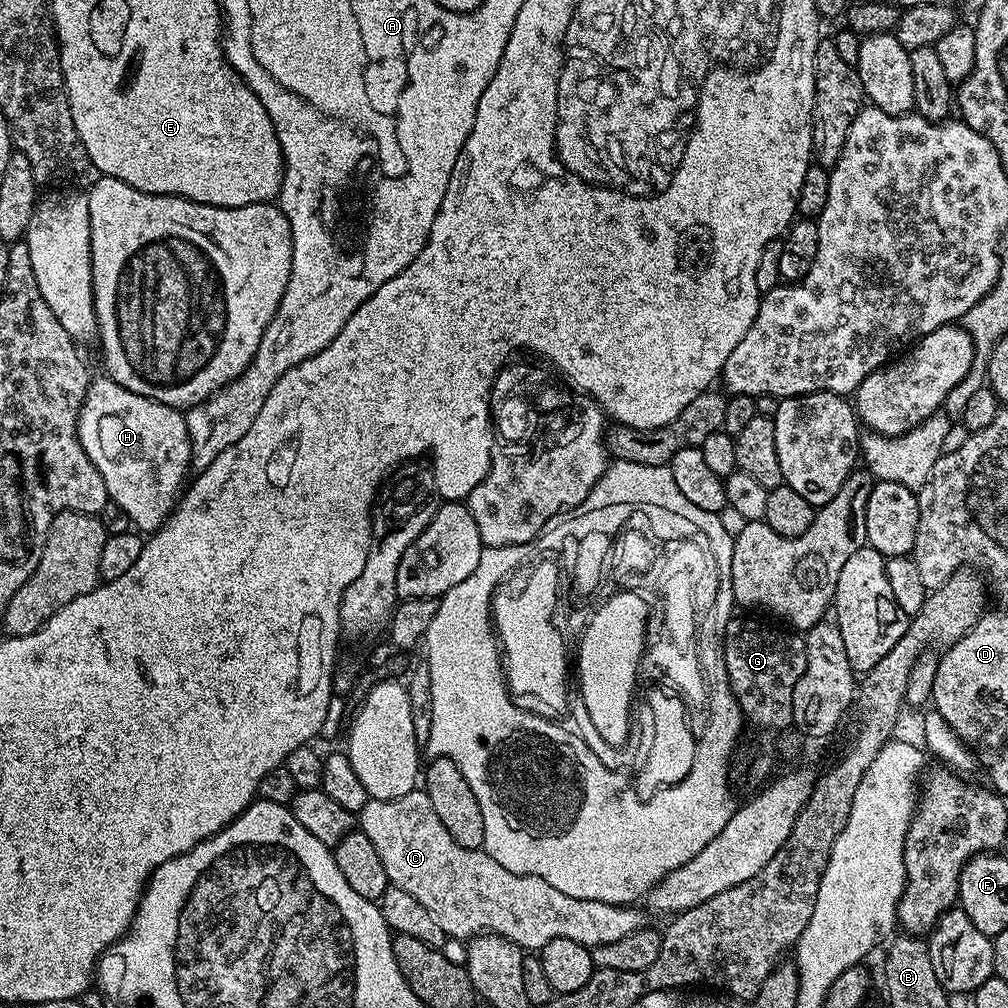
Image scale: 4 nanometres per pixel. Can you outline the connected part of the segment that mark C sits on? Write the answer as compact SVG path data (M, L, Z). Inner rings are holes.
M414 790L393 800L369 799L368 805L358 813L358 828L366 834L366 838L370 838L370 842L374 842L374 850L378 850L382 866L386 866L389 881L395 887L406 890L406 894L418 898L418 902L430 910L430 918L442 926L445 937L467 942L482 932L493 932L525 950L538 950L546 946L546 942L554 942L554 938L570 938L594 949L606 946L606 942L618 942L626 938L626 934L634 934L634 930L646 927L639 907L570 898L570 894L554 890L554 886L542 878L523 876L506 870L506 866L498 866L498 862L494 862L494 858L481 849L458 846L458 842L450 838L446 826L442 826L438 814L434 814L434 806L423 790Z

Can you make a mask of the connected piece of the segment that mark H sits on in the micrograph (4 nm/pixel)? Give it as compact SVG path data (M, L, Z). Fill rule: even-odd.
M101 374L97 380L95 377L88 385L88 393L84 396L76 423L76 436L90 462L94 462L98 474L102 474L109 501L116 503L121 513L136 523L133 524L135 531L141 534L158 531L181 499L186 484L184 475L189 475L192 462L192 447L184 417L181 409L171 408L142 394L134 394L134 390L126 390L126 386L114 382L107 374Z

